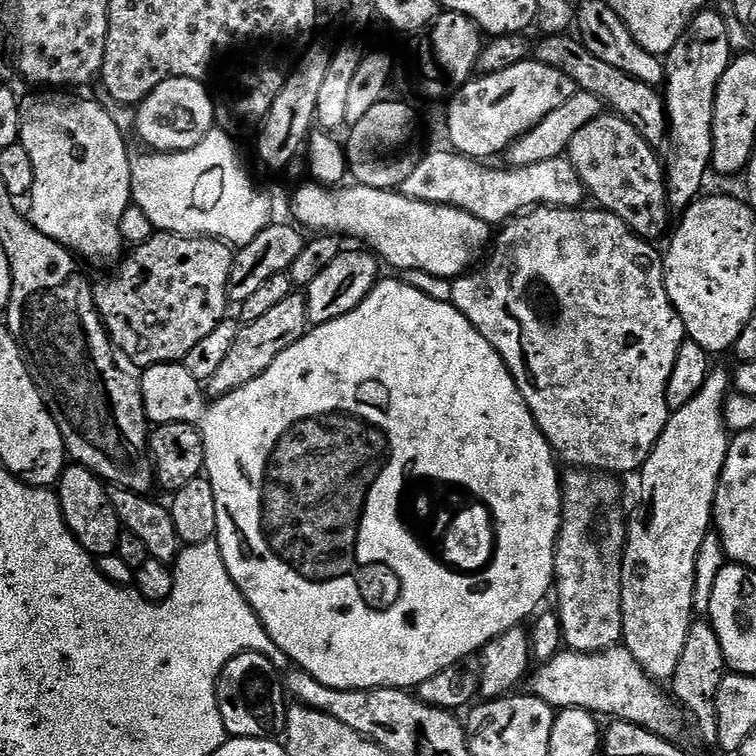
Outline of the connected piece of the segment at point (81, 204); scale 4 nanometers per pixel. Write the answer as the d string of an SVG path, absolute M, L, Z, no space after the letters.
M48 94L52 96L24 96L20 102L20 117L22 118L22 130L20 131L20 143L26 146L26 154L30 154L30 162L34 162L34 186L30 193L30 201L32 200L32 212L30 211L30 219L38 230L42 230L42 234L46 234L50 238L54 238L62 247L68 249L69 252L77 257L85 256L88 260L93 260L96 264L112 264L115 265L121 259L122 253L125 251L126 245L122 234L120 233L120 223L122 222L122 214L126 214L128 205L133 203L132 198L132 160L128 156L128 144L124 141L125 133L116 125L111 111L106 107L103 108L96 100L79 100L76 94Z

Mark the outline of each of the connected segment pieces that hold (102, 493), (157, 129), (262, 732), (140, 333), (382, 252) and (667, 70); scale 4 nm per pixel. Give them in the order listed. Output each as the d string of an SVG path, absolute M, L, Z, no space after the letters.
M72 462L65 467L54 491L60 499L62 518L76 541L94 558L111 557L118 546L122 525L108 497L105 481L94 475L89 468Z
M175 76L156 87L145 100L140 101L134 112L134 128L140 140L153 152L185 152L206 134L214 131L216 111L212 105L212 93L202 82L194 78Z
M243 652L230 658L230 662L226 662L216 683L216 697L218 710L222 714L222 722L226 726L229 737L270 740L279 737L284 727L288 725L290 700L286 695L282 672L276 669L276 664L272 659L273 657L266 652Z
M157 231L144 244L135 245L131 252L132 256L125 255L115 269L112 284L97 283L93 287L92 301L96 304L96 312L104 322L113 349L123 359L125 356L130 363L137 364L137 369L155 364L179 364L201 338L206 338L206 334L229 315L228 283L233 249L210 236L175 236L172 232Z
M304 182L299 187L292 196L291 219L301 229L313 228L313 233L335 234L341 238L353 236L387 267L389 264L404 272L422 270L453 281L465 275L485 255L494 236L493 229L474 218L474 214L461 208L443 208L440 204L410 200L396 190L373 190L363 186L340 186L333 190L315 182Z
M712 11L698 12L692 17L682 38L674 42L664 60L662 95L668 107L672 152L672 157L666 160L666 185L668 207L672 210L690 207L693 200L705 191L704 175L709 175L712 162L714 98L718 94L718 82L722 82L722 74L726 74L734 59L730 37L726 35L728 27L724 16Z

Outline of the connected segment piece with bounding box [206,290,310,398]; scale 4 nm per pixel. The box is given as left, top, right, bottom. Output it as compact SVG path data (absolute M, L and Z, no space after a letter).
M294 290L290 298L285 298L281 304L272 307L262 318L244 324L238 338L234 338L234 346L230 349L228 357L214 373L214 378L206 381L207 395L212 398L225 396L246 386L246 382L254 382L254 378L258 378L258 374L262 374L262 370L266 370L270 362L274 362L274 358L282 354L282 350L294 346L294 342L304 337L310 327L306 310L307 301L308 297L303 291Z

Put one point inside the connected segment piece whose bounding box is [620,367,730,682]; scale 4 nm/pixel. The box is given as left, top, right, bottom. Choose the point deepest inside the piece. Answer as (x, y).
(678, 482)

